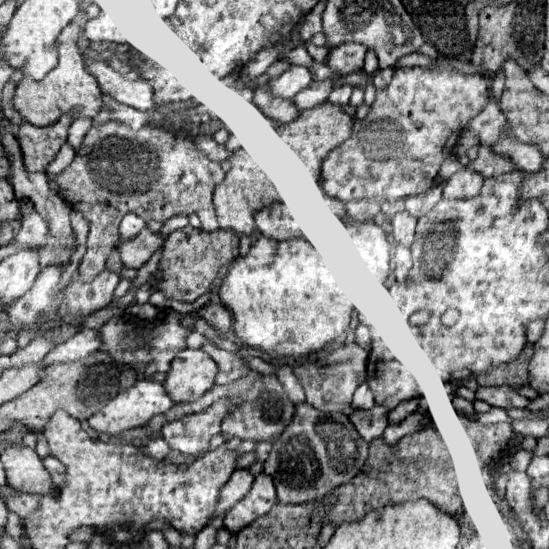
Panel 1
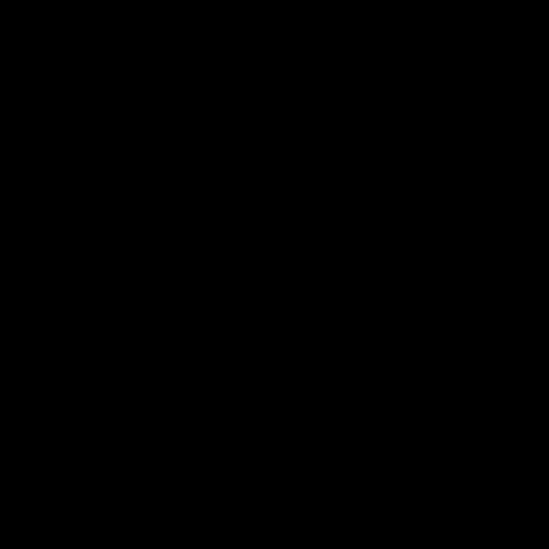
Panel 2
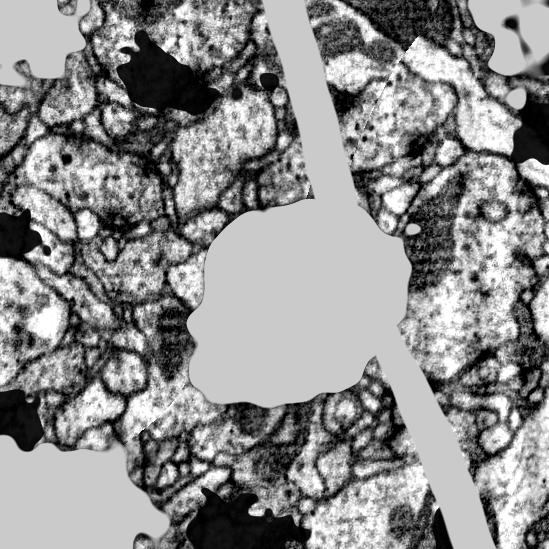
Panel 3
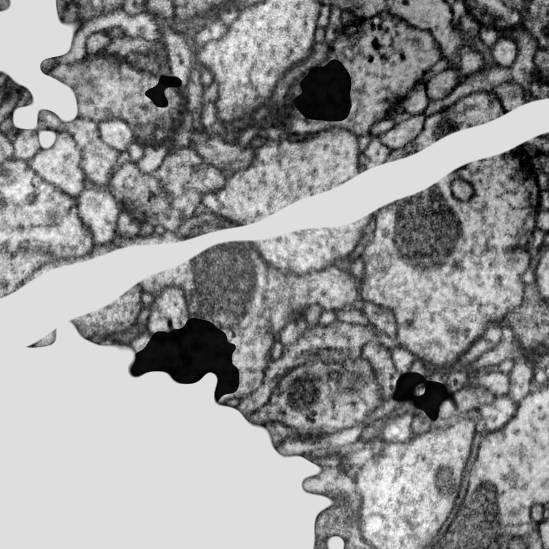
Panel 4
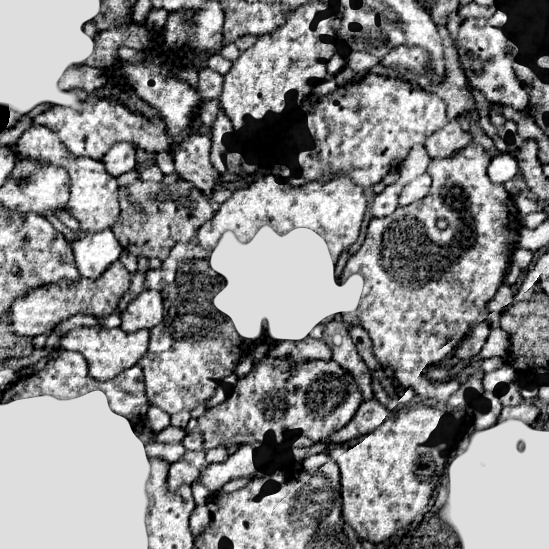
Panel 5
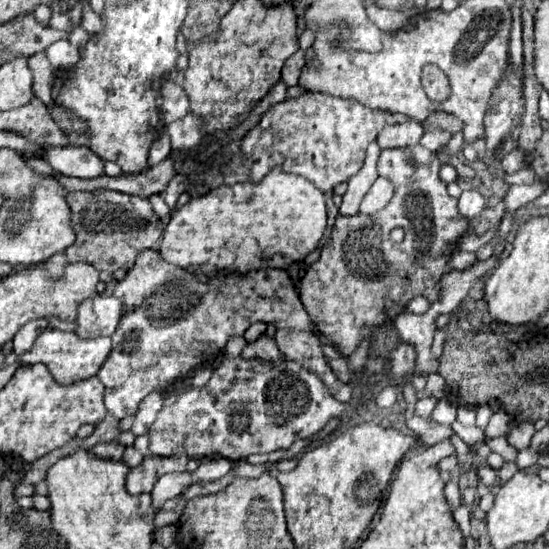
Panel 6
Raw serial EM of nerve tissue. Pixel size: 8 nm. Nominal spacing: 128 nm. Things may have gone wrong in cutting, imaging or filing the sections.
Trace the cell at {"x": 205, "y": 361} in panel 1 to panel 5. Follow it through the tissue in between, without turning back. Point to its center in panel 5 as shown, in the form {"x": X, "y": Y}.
{"x": 146, "y": 311}

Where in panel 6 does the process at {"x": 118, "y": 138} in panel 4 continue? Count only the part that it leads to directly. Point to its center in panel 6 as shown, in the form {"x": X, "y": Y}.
{"x": 70, "y": 161}

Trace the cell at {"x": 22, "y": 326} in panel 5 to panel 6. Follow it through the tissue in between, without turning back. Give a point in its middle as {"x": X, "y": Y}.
{"x": 18, "y": 299}

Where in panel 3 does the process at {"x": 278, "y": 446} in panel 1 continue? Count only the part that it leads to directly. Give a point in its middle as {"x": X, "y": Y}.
{"x": 290, "y": 455}

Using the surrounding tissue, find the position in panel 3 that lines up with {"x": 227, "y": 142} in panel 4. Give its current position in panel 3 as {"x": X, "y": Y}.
{"x": 188, "y": 214}

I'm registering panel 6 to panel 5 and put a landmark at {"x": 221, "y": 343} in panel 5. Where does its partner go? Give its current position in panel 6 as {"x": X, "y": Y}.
{"x": 180, "y": 357}

